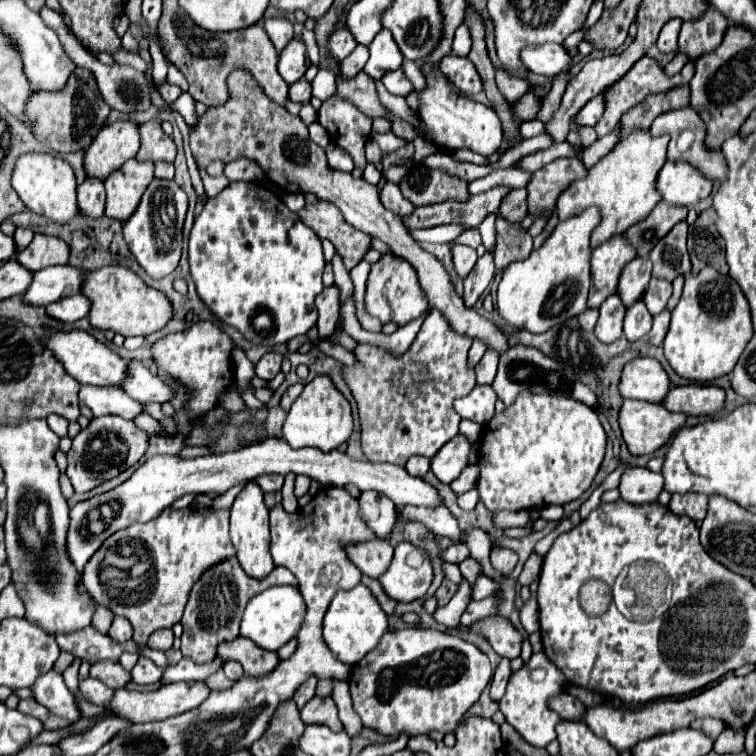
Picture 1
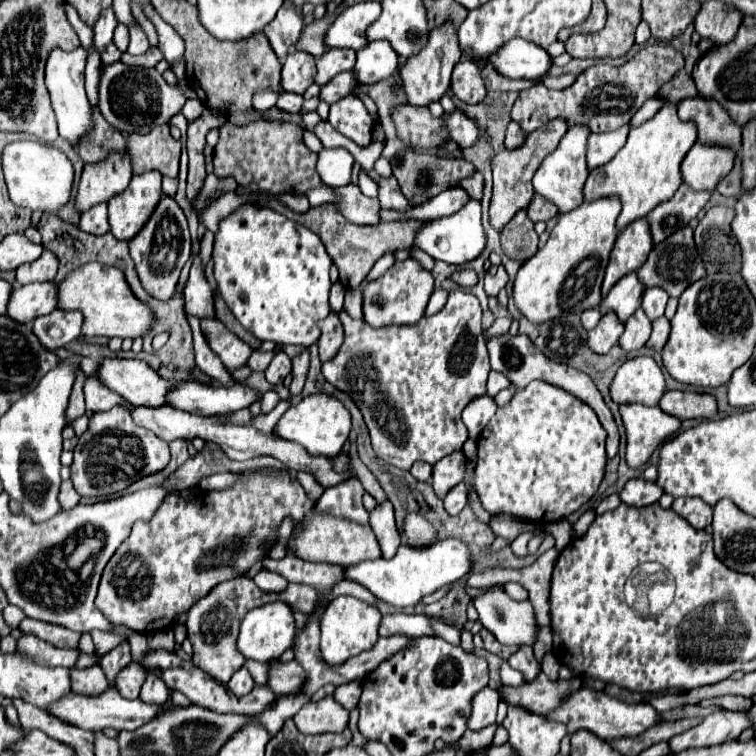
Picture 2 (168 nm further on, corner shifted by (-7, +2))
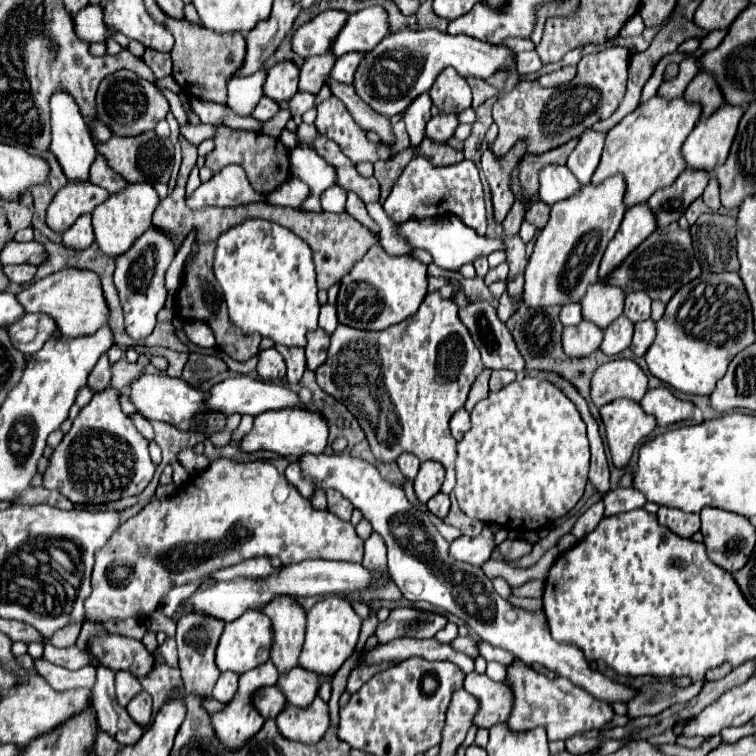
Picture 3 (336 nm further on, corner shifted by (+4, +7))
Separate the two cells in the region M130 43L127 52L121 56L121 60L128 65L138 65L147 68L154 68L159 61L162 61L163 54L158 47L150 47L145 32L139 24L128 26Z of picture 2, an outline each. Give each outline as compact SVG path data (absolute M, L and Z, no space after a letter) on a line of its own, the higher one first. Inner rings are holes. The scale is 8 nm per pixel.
M139 24L136 26L128 26L130 33L130 43L128 45L126 54L139 56L145 54L149 50L149 41L145 35L145 32L142 31L142 27Z
M150 47L149 50L145 52L143 55L134 56L130 54L123 54L121 56L121 60L124 61L128 65L138 65L147 68L154 68L157 66L159 61L162 61L163 54L158 49L158 47Z

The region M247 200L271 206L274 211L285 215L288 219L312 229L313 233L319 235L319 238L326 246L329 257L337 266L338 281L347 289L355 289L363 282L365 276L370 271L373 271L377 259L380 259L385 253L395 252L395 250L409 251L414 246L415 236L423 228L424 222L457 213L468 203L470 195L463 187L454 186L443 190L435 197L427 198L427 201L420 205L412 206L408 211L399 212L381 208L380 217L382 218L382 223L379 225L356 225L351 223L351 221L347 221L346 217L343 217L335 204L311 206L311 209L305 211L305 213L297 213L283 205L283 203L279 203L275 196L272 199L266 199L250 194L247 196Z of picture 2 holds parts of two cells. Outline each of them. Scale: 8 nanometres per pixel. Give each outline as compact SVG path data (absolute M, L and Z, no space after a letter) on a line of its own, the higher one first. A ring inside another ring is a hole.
M460 186L449 187L435 197L427 198L420 205L414 205L408 211L399 212L381 208L382 222L400 221L405 219L418 219L424 222L439 219L457 213L468 203L470 195Z
M250 194L247 200L258 202L265 206L271 206L274 211L277 211L288 219L291 219L301 225L313 230L313 233L319 235L321 241L326 246L326 249L333 263L337 266L338 281L347 289L355 289L363 282L365 276L373 271L374 264L377 259L388 252L395 250L410 250L414 246L415 236L423 228L424 221L418 219L405 219L400 221L382 222L379 225L356 225L347 221L346 217L338 211L335 204L321 204L316 207L311 206L309 211L305 213L297 213L289 207L279 203L276 197L272 199L259 198L256 195Z

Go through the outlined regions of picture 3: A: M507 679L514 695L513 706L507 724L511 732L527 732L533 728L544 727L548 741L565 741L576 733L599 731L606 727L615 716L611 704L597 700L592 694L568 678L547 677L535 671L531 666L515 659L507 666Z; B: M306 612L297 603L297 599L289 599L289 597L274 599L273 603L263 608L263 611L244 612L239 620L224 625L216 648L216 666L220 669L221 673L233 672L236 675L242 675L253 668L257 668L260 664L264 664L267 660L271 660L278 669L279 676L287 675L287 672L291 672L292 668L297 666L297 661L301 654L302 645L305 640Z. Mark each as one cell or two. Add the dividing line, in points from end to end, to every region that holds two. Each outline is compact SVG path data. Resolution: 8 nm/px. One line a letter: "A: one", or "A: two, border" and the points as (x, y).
A: one
B: two, border (263, 611), (268, 618), (272, 631), (269, 659)

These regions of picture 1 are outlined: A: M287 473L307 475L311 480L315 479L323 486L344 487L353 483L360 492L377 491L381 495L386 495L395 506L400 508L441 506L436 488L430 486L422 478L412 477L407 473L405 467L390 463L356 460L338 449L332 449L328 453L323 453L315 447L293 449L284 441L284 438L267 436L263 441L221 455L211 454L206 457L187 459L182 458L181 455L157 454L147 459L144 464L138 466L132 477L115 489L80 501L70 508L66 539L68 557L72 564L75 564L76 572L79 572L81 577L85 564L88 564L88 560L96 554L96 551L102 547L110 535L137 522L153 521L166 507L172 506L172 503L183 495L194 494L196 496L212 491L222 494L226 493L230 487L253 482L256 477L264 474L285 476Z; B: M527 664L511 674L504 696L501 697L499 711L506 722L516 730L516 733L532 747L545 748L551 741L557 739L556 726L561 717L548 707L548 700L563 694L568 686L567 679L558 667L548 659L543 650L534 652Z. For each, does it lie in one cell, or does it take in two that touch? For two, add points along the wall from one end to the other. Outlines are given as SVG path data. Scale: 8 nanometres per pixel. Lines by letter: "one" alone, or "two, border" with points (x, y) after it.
A: one
B: one

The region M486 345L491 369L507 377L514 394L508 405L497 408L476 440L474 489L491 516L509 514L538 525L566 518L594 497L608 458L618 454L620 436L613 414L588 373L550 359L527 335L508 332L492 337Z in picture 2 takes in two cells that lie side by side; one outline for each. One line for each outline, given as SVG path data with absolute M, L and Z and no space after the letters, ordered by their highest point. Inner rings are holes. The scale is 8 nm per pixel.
M508 332L499 337L492 337L492 339L486 342L486 345L491 369L503 373L503 376L509 380L510 388L514 392L525 389L531 381L539 380L559 387L563 391L567 391L567 393L570 393L574 397L577 397L577 399L580 399L580 401L584 401L589 405L593 409L593 412L597 414L597 418L607 433L607 458L613 458L618 454L620 444L618 426L615 424L613 414L611 414L609 407L605 404L601 392L597 389L592 377L588 373L550 359L550 357L547 357L546 354L542 353L532 343L531 338L527 337L527 335L511 335Z
M539 380L531 381L525 389L514 392L511 402L508 405L506 404L497 408L495 415L490 419L489 423L487 423L487 426L483 428L479 438L477 438L478 452L477 463L474 469L474 489L476 489L476 493L481 499L482 506L491 516L509 514L526 521L532 521L538 525L544 525L546 523L551 523L551 521L555 522L561 518L566 518L594 497L599 484L601 484L604 479L603 475L605 475L605 467L608 460L606 440L607 433L597 418L597 414L593 412L593 409L584 401L580 401L577 397L567 393L567 391L563 391L563 389L559 389L559 387L550 385L547 382Z

